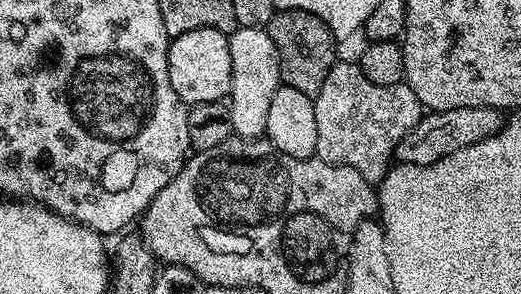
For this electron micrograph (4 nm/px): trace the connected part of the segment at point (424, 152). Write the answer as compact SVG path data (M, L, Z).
M491 106L477 108L449 108L438 112L424 113L423 117L403 138L395 149L394 157L406 164L428 166L461 148L469 148L469 144L477 144L482 138L488 138L503 129L504 115Z

